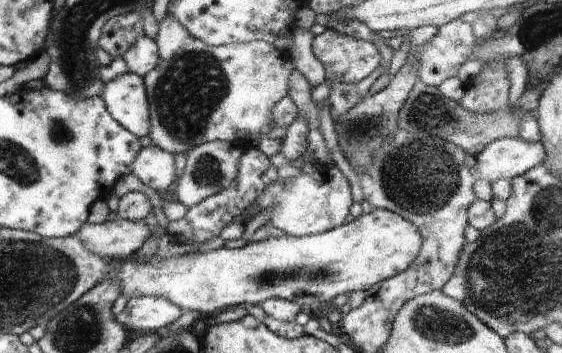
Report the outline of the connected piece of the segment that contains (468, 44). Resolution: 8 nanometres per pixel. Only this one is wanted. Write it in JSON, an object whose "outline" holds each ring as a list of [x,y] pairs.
{"outline":[[[454,19],[439,27],[436,36],[422,45],[419,49],[419,79],[424,84],[432,85],[438,88],[439,84],[458,72],[458,66],[464,63],[475,44],[478,43],[477,38],[473,35],[471,24],[463,22],[461,19]]]}

